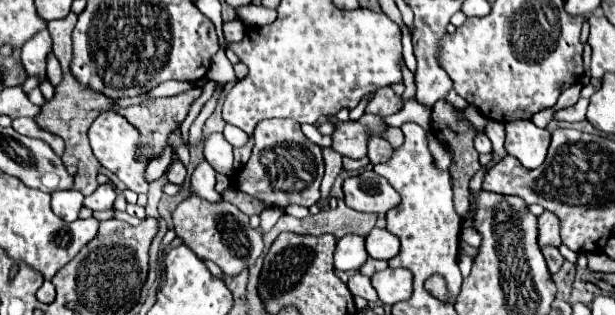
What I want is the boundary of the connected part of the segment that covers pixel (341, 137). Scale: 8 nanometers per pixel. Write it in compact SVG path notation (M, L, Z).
M364 114L358 122L338 122L338 118L330 118L336 124L336 130L332 134L332 148L348 158L364 158L368 136L380 134L386 126L382 124L380 116Z

